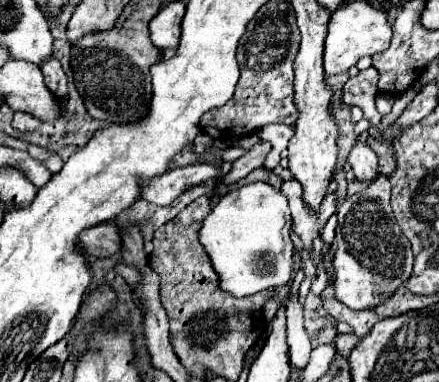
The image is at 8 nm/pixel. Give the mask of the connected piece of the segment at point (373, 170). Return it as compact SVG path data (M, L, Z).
M364 131L358 137L358 141L348 157L348 163L354 171L354 177L364 185L368 185L378 175L378 155L366 145L366 137L368 137L368 133Z

